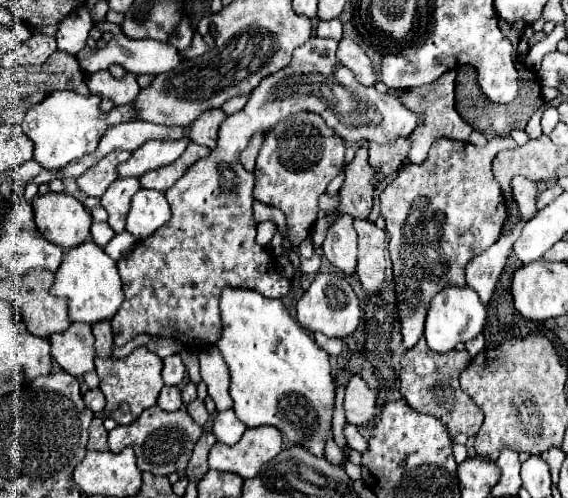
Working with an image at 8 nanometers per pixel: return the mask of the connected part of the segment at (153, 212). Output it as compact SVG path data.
M139 189L133 195L131 211L127 215L127 233L131 233L137 241L153 235L169 221L169 211L171 209L165 193L153 189Z

